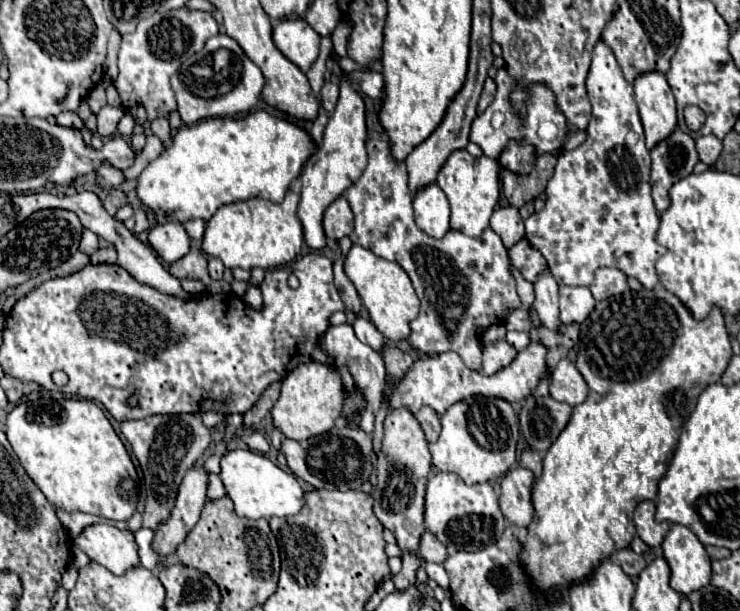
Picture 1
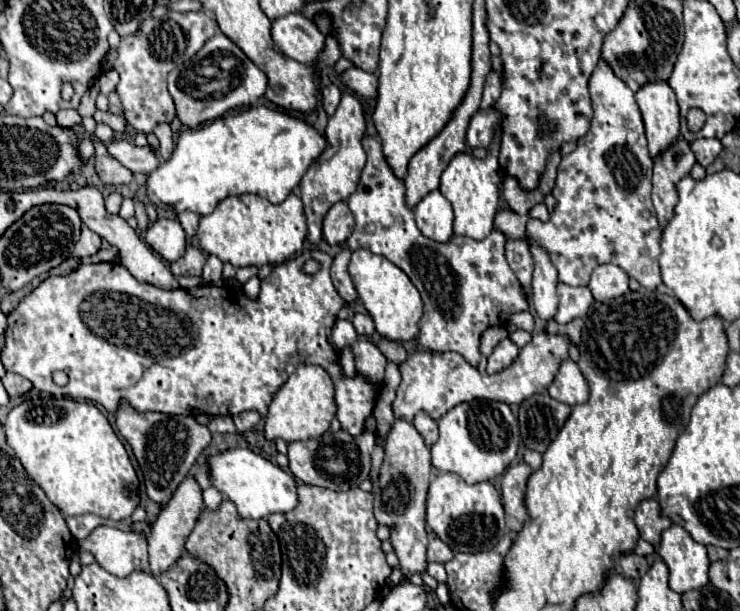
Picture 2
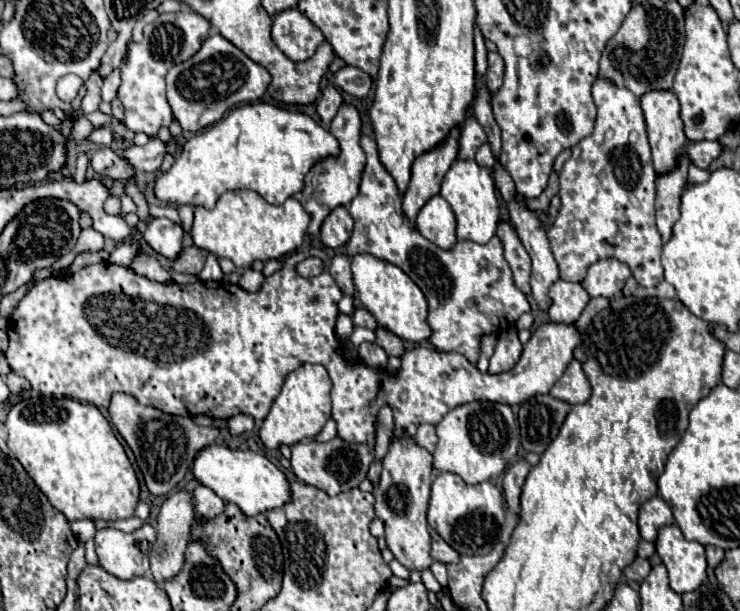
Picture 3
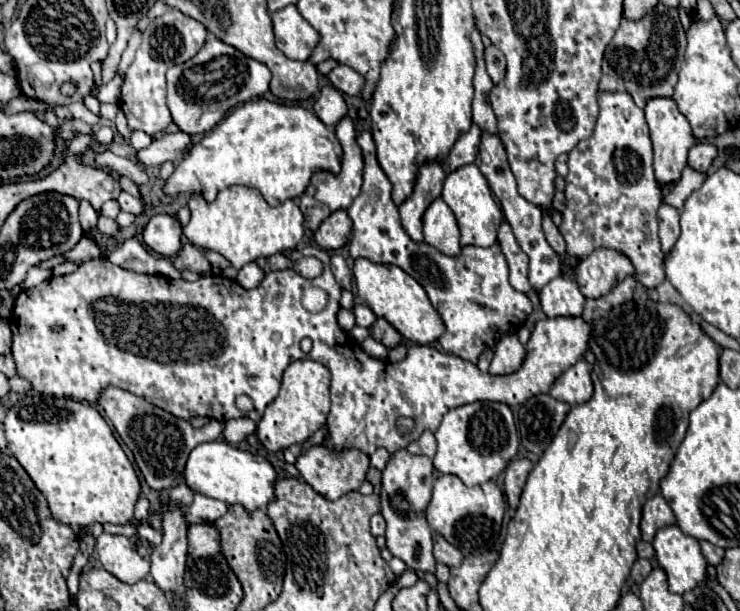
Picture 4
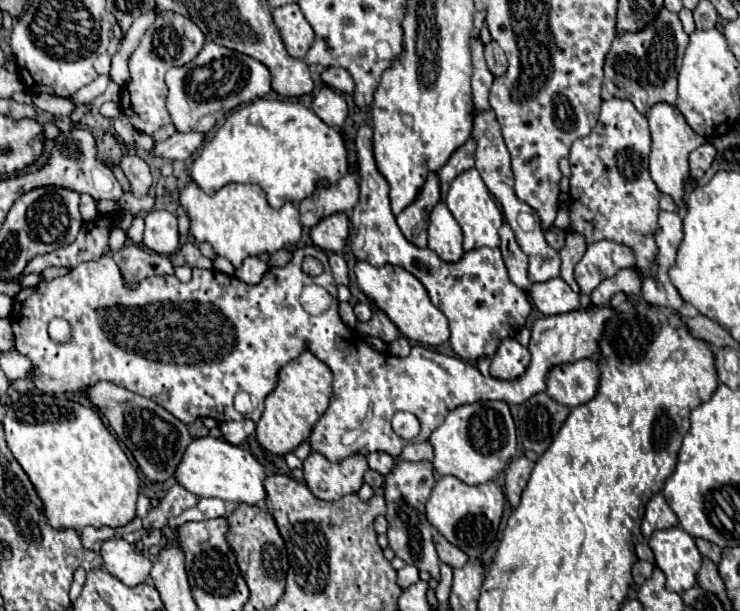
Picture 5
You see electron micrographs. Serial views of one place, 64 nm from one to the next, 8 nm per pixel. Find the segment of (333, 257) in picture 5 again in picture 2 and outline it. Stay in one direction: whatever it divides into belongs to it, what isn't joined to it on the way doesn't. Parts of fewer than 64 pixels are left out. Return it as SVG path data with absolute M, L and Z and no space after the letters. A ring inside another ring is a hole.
M344 246L344 248L336 254L336 258L334 258L332 268L330 268L330 274L332 274L332 282L334 282L336 290L338 290L338 294L340 294L346 302L352 304L352 302L358 298L358 294L356 294L356 288L354 288L354 284L352 284L352 280L350 280L350 274L348 274L350 254L352 254L352 252L348 250L348 246Z

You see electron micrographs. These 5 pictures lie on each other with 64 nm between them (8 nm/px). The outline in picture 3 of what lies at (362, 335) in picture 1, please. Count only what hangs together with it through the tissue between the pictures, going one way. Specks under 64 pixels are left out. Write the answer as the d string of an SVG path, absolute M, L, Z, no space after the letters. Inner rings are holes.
M356 308L352 320L354 320L354 326L364 326L364 328L370 328L370 330L374 330L378 326L376 318L366 308Z

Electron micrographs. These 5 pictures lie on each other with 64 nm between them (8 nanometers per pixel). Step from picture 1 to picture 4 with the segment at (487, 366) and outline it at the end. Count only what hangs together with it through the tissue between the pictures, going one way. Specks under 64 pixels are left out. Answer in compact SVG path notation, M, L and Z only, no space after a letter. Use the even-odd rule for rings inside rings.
M506 334L500 338L494 350L494 358L490 364L490 374L494 376L504 376L504 374L514 374L526 358L526 348L518 342L516 334Z

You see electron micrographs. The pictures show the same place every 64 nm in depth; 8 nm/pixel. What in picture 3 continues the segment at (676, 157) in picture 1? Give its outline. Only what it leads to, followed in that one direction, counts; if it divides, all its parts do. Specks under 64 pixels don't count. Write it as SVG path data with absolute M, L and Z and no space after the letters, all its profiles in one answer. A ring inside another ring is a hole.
M682 156L674 172L656 178L656 224L664 242L672 238L672 222L680 218L680 194L686 184L688 166L688 158Z

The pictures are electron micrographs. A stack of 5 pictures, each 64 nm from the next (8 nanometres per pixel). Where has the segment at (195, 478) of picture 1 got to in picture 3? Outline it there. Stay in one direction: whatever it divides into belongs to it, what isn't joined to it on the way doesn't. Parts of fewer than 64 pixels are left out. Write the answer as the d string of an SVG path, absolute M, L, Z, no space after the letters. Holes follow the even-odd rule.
M176 490L174 494L170 494L166 498L166 502L162 504L162 510L158 514L158 524L156 524L156 532L158 532L158 540L156 544L150 548L150 570L152 576L158 584L172 580L184 566L184 550L188 546L190 540L190 528L194 524L194 508L192 508L192 496L184 490Z

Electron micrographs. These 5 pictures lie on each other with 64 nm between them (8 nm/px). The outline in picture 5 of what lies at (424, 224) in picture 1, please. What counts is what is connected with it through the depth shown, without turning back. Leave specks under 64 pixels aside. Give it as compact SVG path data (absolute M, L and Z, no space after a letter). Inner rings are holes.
M440 202L430 214L428 248L446 262L458 262L464 256L462 230L444 202Z

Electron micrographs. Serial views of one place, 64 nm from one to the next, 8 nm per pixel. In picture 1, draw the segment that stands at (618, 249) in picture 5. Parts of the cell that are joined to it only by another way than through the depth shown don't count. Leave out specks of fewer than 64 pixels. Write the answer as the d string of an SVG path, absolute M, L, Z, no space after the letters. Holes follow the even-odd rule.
M608 266L596 270L594 282L590 284L592 296L594 296L596 300L604 300L604 298L622 294L626 288L628 288L628 278L626 278L626 274L620 272L620 270L616 270L616 268L608 268Z

